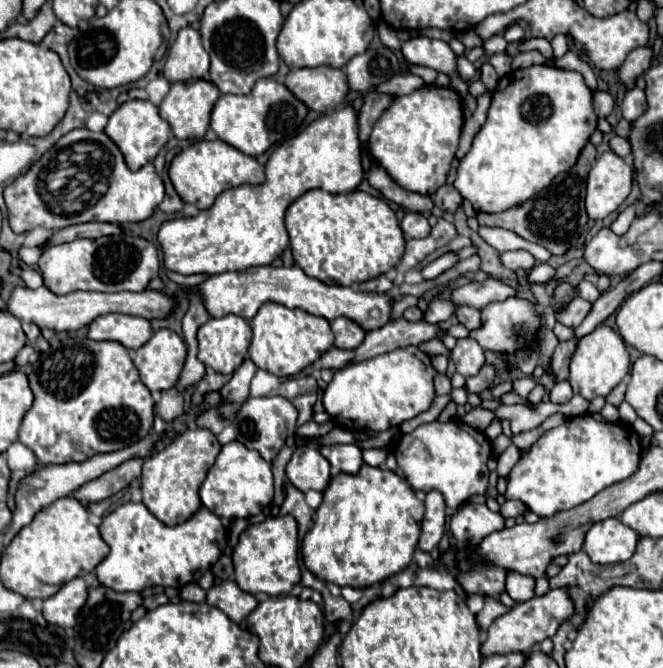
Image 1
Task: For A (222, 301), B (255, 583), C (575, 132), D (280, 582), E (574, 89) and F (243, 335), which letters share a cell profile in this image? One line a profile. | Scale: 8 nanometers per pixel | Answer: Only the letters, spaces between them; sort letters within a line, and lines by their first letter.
A
B D
C E
F

